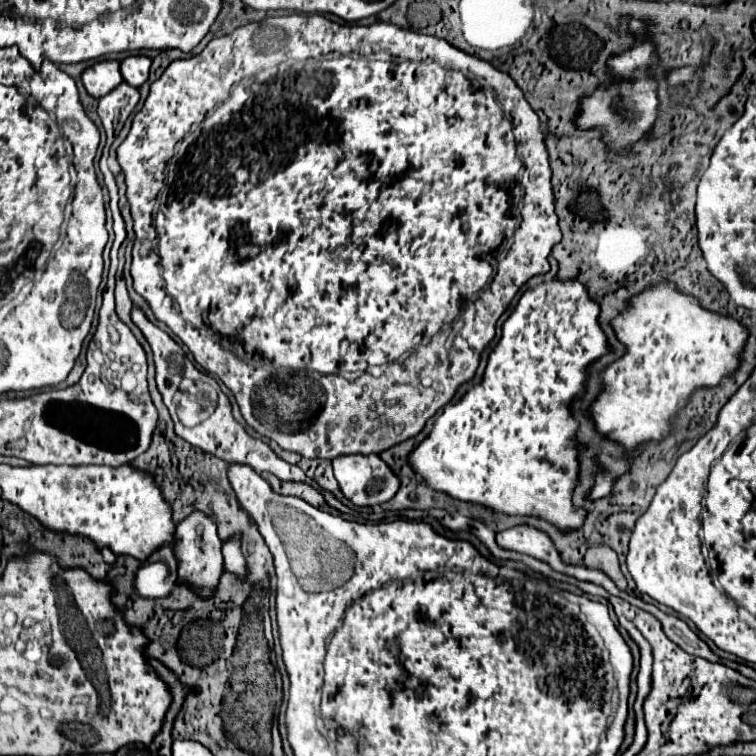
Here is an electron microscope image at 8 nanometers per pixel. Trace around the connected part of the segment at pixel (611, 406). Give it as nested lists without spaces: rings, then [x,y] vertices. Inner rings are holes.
[[[662,283],[630,299],[628,309],[614,319],[612,327],[616,329],[618,339],[628,347],[628,353],[602,373],[604,391],[592,405],[592,415],[594,419],[598,415],[598,431],[604,431],[606,437],[620,441],[626,449],[636,449],[640,443],[650,439],[662,439],[670,429],[668,419],[676,413],[676,409],[686,405],[694,389],[714,387],[722,377],[736,371],[738,355],[746,343],[746,329],[738,321],[702,309],[694,297],[678,293],[670,283]]]

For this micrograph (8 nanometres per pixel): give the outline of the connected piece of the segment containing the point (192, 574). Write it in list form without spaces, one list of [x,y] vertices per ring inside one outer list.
[[[192,511],[184,521],[176,525],[174,533],[174,555],[178,559],[180,583],[190,583],[202,597],[210,597],[222,575],[222,541],[216,535],[216,523],[202,511]]]

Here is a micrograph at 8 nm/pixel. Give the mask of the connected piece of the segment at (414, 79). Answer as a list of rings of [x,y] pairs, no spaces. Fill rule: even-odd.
[[[292,13],[292,15],[282,15],[282,17],[266,17],[266,19],[264,19],[264,21],[258,21],[258,23],[248,23],[248,25],[242,25],[242,27],[238,27],[238,29],[234,29],[234,31],[232,31],[232,33],[228,33],[228,35],[222,35],[222,37],[216,37],[216,39],[212,39],[212,41],[210,41],[210,43],[208,43],[208,45],[206,45],[206,47],[204,47],[204,51],[202,51],[202,53],[198,53],[198,55],[194,55],[194,57],[190,57],[190,59],[182,59],[182,61],[174,61],[174,63],[170,63],[170,65],[168,65],[168,67],[166,67],[166,71],[164,71],[164,73],[162,73],[162,75],[160,75],[160,79],[158,79],[158,81],[154,81],[154,83],[152,83],[152,85],[150,85],[150,93],[148,93],[148,97],[146,97],[146,101],[144,101],[144,107],[142,107],[142,109],[140,109],[140,113],[136,113],[136,117],[134,117],[134,121],[132,121],[132,127],[130,127],[130,133],[128,133],[128,137],[126,137],[126,139],[124,139],[124,141],[122,141],[122,145],[120,145],[120,147],[118,147],[118,151],[116,151],[116,153],[118,153],[118,163],[120,163],[120,167],[122,167],[122,171],[124,171],[124,175],[126,175],[126,187],[128,187],[128,191],[126,191],[126,197],[128,197],[128,203],[130,203],[130,209],[132,209],[132,219],[134,219],[134,231],[136,231],[136,241],[134,241],[134,251],[132,251],[132,269],[130,269],[130,273],[132,273],[132,279],[134,279],[134,289],[136,289],[136,293],[138,293],[138,295],[142,295],[142,297],[144,297],[144,299],[146,299],[146,301],[148,301],[148,305],[150,305],[150,309],[152,309],[152,311],[154,311],[154,313],[156,313],[156,319],[158,319],[158,321],[162,321],[162,323],[166,323],[166,325],[168,325],[168,327],[170,327],[170,329],[172,329],[172,331],[174,331],[174,333],[176,333],[176,335],[178,335],[178,337],[180,337],[180,339],[182,339],[182,343],[184,343],[184,345],[186,345],[186,347],[188,347],[188,349],[190,349],[190,353],[192,353],[192,355],[194,355],[194,359],[196,359],[196,361],[198,361],[198,363],[200,363],[200,365],[202,365],[202,369],[204,369],[204,371],[206,371],[206,373],[210,373],[210,375],[214,375],[214,377],[218,377],[218,379],[220,379],[220,381],[222,381],[222,383],[224,383],[224,385],[226,385],[226,387],[228,387],[228,389],[230,389],[230,391],[232,391],[232,393],[234,393],[234,397],[236,397],[236,401],[238,401],[238,407],[240,407],[240,413],[242,413],[242,417],[244,417],[244,421],[246,421],[246,423],[248,423],[248,425],[250,425],[250,427],[252,427],[252,429],[256,429],[256,431],[258,431],[258,433],[260,433],[260,435],[264,435],[264,437],[268,437],[268,439],[272,439],[272,441],[276,441],[276,443],[278,443],[278,445],[280,445],[280,447],[284,447],[284,449],[286,449],[286,451],[294,451],[294,453],[300,453],[300,455],[302,455],[302,457],[308,457],[308,459],[334,459],[334,455],[354,455],[354,453],[362,453],[362,455],[368,455],[368,453],[376,453],[376,455],[378,455],[378,453],[380,453],[380,451],[384,451],[384,449],[390,449],[390,447],[394,447],[394,445],[396,445],[396,443],[400,443],[400,441],[406,441],[406,439],[408,439],[408,437],[414,437],[414,435],[416,435],[416,433],[418,433],[418,431],[420,431],[420,429],[422,429],[422,427],[424,427],[424,425],[426,425],[426,421],[428,421],[428,419],[430,419],[430,417],[432,417],[432,415],[434,415],[434,413],[436,413],[436,411],[438,411],[438,409],[440,409],[440,407],[444,407],[444,405],[446,405],[446,403],[448,403],[448,401],[450,401],[450,397],[452,397],[452,395],[454,395],[454,393],[456,393],[456,389],[458,389],[458,387],[460,387],[460,385],[462,385],[462,383],[466,383],[466,381],[468,381],[468,379],[472,379],[472,377],[474,377],[474,373],[476,373],[476,367],[478,367],[478,361],[480,361],[480,353],[482,353],[482,349],[484,349],[484,347],[486,347],[486,345],[488,345],[488,343],[490,343],[490,339],[492,339],[492,337],[494,337],[494,325],[496,325],[496,321],[498,321],[498,319],[500,319],[500,315],[502,315],[502,313],[504,313],[504,309],[506,309],[506,307],[508,307],[508,303],[510,303],[510,301],[512,301],[512,299],[514,299],[514,295],[516,295],[516,293],[518,293],[518,289],[520,289],[520,287],[522,287],[522,285],[524,285],[524,283],[526,283],[526,281],[528,281],[528,279],[530,279],[530,277],[534,277],[534,275],[542,275],[542,273],[546,273],[546,271],[548,271],[548,255],[550,255],[550,249],[552,249],[552,245],[554,245],[554,243],[558,243],[558,241],[560,241],[560,239],[562,239],[562,233],[560,233],[560,229],[558,229],[558,215],[556,215],[556,213],[554,213],[554,195],[552,195],[552,185],[550,185],[550,175],[552,175],[552,171],[550,171],[550,165],[548,165],[548,153],[546,153],[546,145],[544,145],[544,133],[542,133],[542,129],[540,129],[540,119],[538,119],[538,115],[536,115],[536,113],[534,113],[534,111],[532,111],[532,109],[530,109],[530,105],[528,105],[528,101],[526,101],[526,99],[524,99],[524,95],[522,95],[522,91],[520,91],[520,89],[518,89],[518,87],[516,87],[516,83],[514,83],[514,81],[512,81],[512,79],[510,79],[510,75],[506,75],[506,73],[502,73],[502,71],[498,71],[498,69],[494,69],[494,67],[492,67],[492,65],[490,65],[490,63],[486,63],[486,61],[482,61],[482,59],[478,59],[478,57],[474,57],[474,55],[468,55],[468,53],[464,53],[464,51],[460,51],[460,49],[456,49],[456,47],[452,47],[452,45],[450,45],[450,43],[446,43],[446,41],[444,41],[444,39],[436,39],[436,37],[428,37],[428,35],[420,35],[420,33],[414,33],[414,31],[408,31],[408,29],[400,29],[400,27],[396,27],[396,25],[392,25],[392,23],[374,23],[374,25],[368,25],[368,27],[362,27],[362,25],[338,25],[338,23],[334,23],[334,21],[330,21],[330,19],[326,19],[326,17],[322,17],[322,15],[298,15],[298,13]],[[288,59],[298,59],[298,61],[306,61],[306,59],[308,59],[308,61],[306,61],[306,63],[284,63],[284,61],[288,61]],[[160,189],[162,189],[162,193],[160,193],[160,203],[158,203],[158,213],[156,213],[156,223],[154,223],[154,199],[158,199],[158,191],[160,191]],[[510,237],[512,237],[512,247],[510,247],[510,251],[508,251],[508,255],[506,255],[506,259],[502,259],[502,261],[500,261],[500,263],[498,263],[498,269],[496,269],[496,275],[494,275],[494,277],[492,277],[492,273],[494,273],[494,265],[496,265],[496,255],[498,255],[498,249],[502,249],[502,247],[504,247],[504,245],[506,245],[506,243],[508,243],[508,239],[510,239]],[[402,353],[410,353],[410,355],[408,355],[408,357],[406,357],[406,361],[404,361],[404,363],[400,363],[400,365],[398,365],[398,363],[396,363],[396,361],[398,361],[398,357],[400,357],[400,355],[402,355]],[[380,363],[388,363],[388,369],[386,369],[386,371],[384,371],[384,373],[382,373],[382,375],[380,375],[380,377],[372,377],[372,375],[370,375],[370,373],[364,373],[364,369],[366,369],[366,367],[368,367],[368,365],[380,365]],[[338,371],[362,371],[362,375],[360,375],[360,377],[358,377],[358,379],[354,379],[354,381],[348,381],[348,379],[344,379],[344,377],[342,377],[342,375],[338,375]]]

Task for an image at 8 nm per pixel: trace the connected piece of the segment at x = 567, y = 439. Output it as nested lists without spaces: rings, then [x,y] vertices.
[[[578,279],[542,281],[534,289],[528,289],[514,313],[504,321],[502,337],[488,355],[482,381],[474,383],[460,401],[444,407],[428,437],[408,453],[406,461],[410,469],[434,491],[458,501],[484,505],[492,513],[540,517],[560,533],[582,529],[588,511],[576,507],[572,501],[580,473],[580,447],[576,443],[578,425],[570,415],[570,403],[585,392],[588,365],[610,351],[598,315],[600,305],[590,299],[588,287]]]

